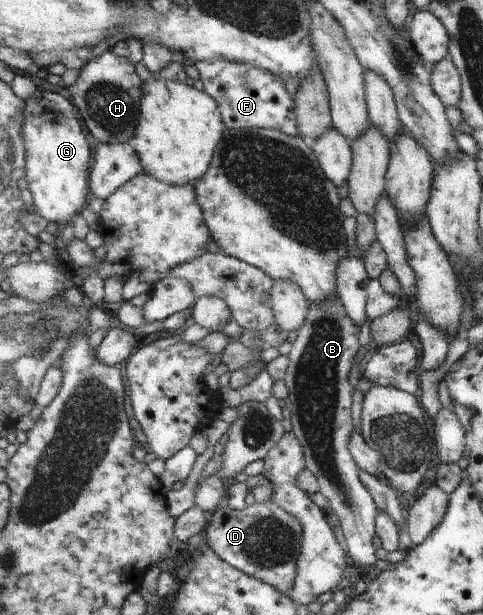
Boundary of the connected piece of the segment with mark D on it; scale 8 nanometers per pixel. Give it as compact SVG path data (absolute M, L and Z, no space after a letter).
M268 500L248 506L245 510L231 510L224 503L210 513L205 534L209 546L231 566L266 582L283 594L289 595L295 588L297 564L303 548L303 526L279 504Z

